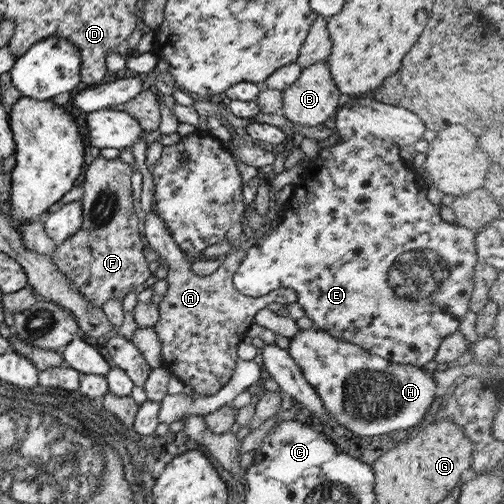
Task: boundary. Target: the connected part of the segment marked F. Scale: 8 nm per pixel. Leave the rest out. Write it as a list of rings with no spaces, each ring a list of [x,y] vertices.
[[[97,156],[84,165],[83,174],[78,181],[83,189],[80,198],[81,225],[77,232],[63,242],[56,243],[56,249],[49,256],[55,268],[64,274],[77,288],[80,295],[90,305],[101,308],[107,299],[119,299],[133,291],[150,275],[142,248],[146,246],[139,230],[137,218],[133,213],[131,182],[129,176],[135,171],[117,157],[105,160]]]

